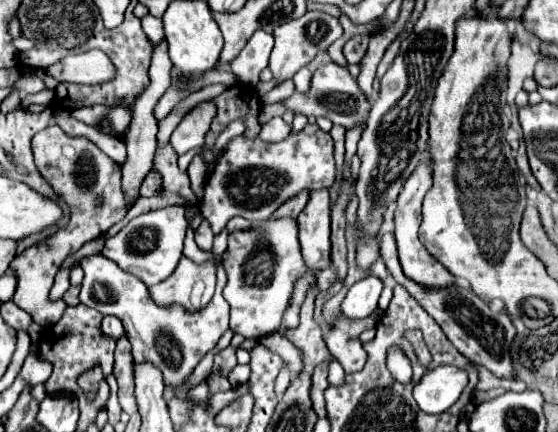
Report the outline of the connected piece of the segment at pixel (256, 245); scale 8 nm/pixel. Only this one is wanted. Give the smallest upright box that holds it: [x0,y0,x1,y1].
[222,218,306,340]

